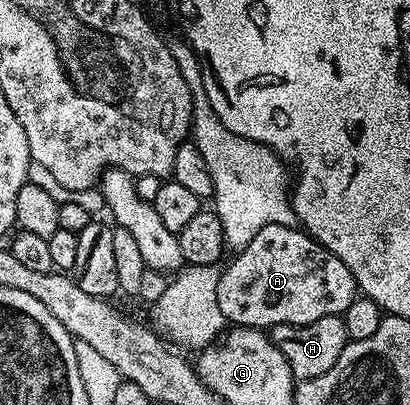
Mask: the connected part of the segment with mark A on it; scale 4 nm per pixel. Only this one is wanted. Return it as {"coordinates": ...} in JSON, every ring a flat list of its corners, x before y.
{"coordinates":[[289,225,261,227,251,242,236,253,239,254,227,270,224,268,220,272,217,283,217,307,221,307,224,322,232,326,270,331,275,325,312,325,317,319,342,315,357,296,355,276,349,267,302,228]]}

